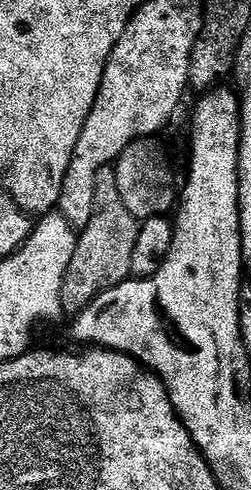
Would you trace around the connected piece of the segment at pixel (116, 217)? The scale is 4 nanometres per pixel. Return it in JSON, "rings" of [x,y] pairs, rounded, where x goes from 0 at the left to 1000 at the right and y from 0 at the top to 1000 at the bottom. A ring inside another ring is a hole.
{"rings":[[[458,343],[398,345],[375,373],[375,439],[359,439],[359,455],[315,469],[295,529],[279,529],[279,545],[263,545],[263,569],[247,569],[239,600],[259,641],[323,639],[359,627],[359,618],[375,618],[375,610],[390,610],[390,602],[470,586],[526,565],[518,535],[554,469],[558,453],[534,439],[518,439],[518,431],[502,431],[502,414],[486,414]]]}

